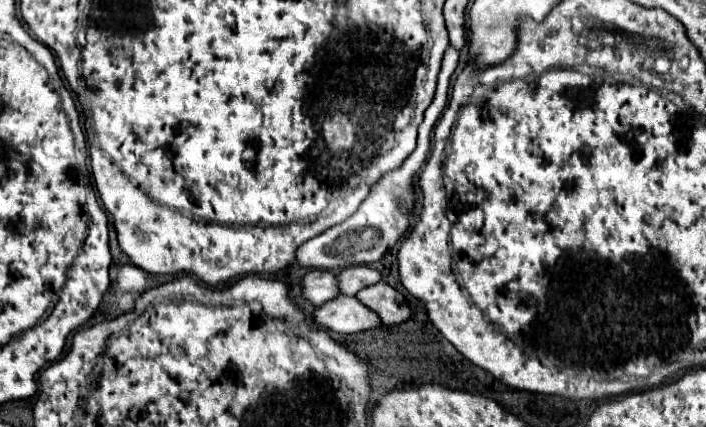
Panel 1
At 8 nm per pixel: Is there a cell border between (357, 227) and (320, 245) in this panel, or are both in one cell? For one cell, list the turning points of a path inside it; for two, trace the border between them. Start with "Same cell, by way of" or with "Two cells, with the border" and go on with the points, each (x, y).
Same cell, by way of (333, 234), (319, 244)

